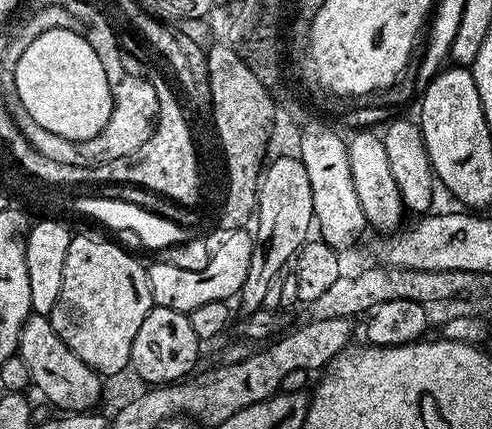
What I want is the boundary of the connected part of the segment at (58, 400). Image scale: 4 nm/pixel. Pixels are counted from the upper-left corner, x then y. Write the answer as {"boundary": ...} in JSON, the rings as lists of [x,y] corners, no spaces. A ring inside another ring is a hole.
{"boundary":[[[43,314],[28,317],[22,328],[18,357],[28,369],[28,377],[33,387],[40,389],[40,394],[60,412],[88,412],[100,398],[104,390],[105,379],[90,364],[86,364],[54,332],[51,321]]]}

